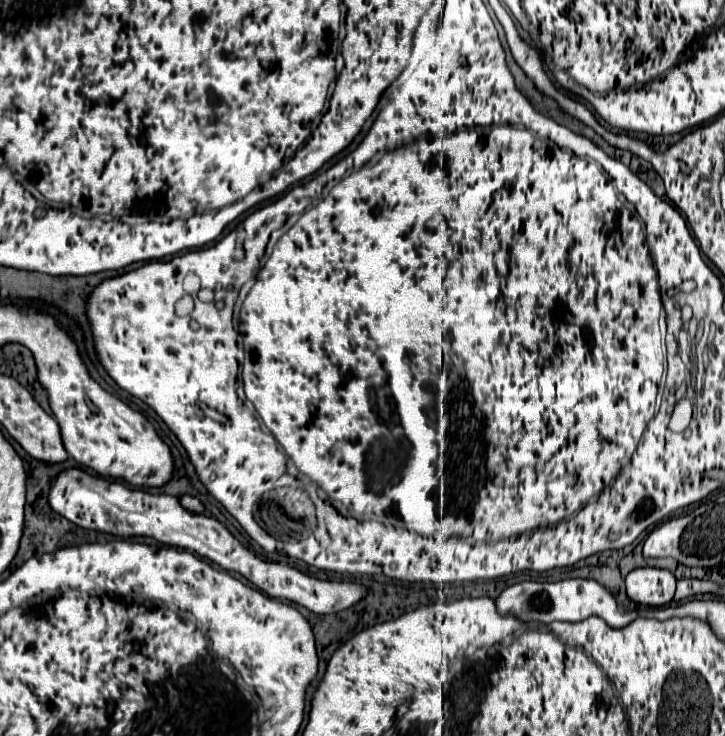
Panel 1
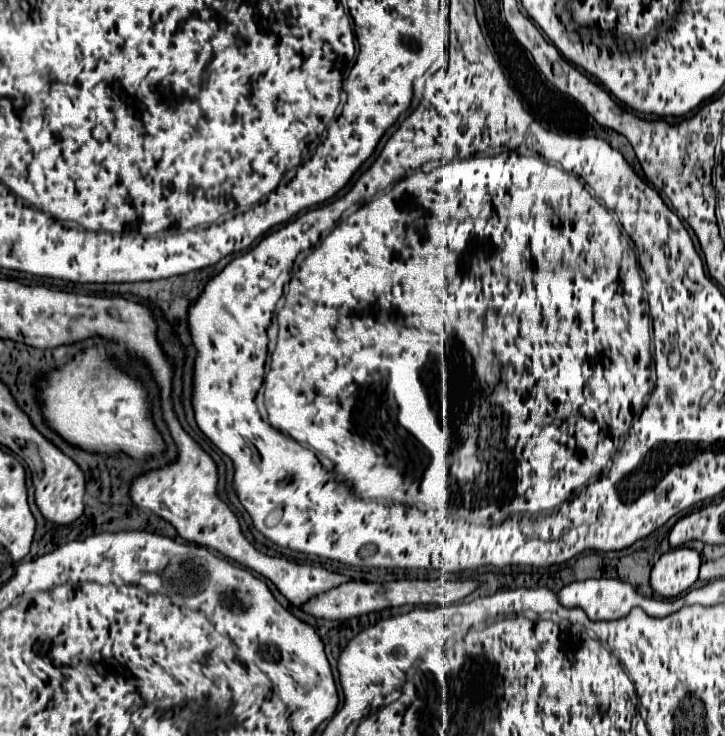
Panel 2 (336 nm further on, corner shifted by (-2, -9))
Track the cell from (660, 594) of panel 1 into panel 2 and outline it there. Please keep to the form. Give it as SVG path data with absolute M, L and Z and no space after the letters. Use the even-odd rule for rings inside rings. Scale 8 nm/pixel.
M673 549L653 565L651 589L661 597L677 597L687 591L699 575L701 559L693 549Z

